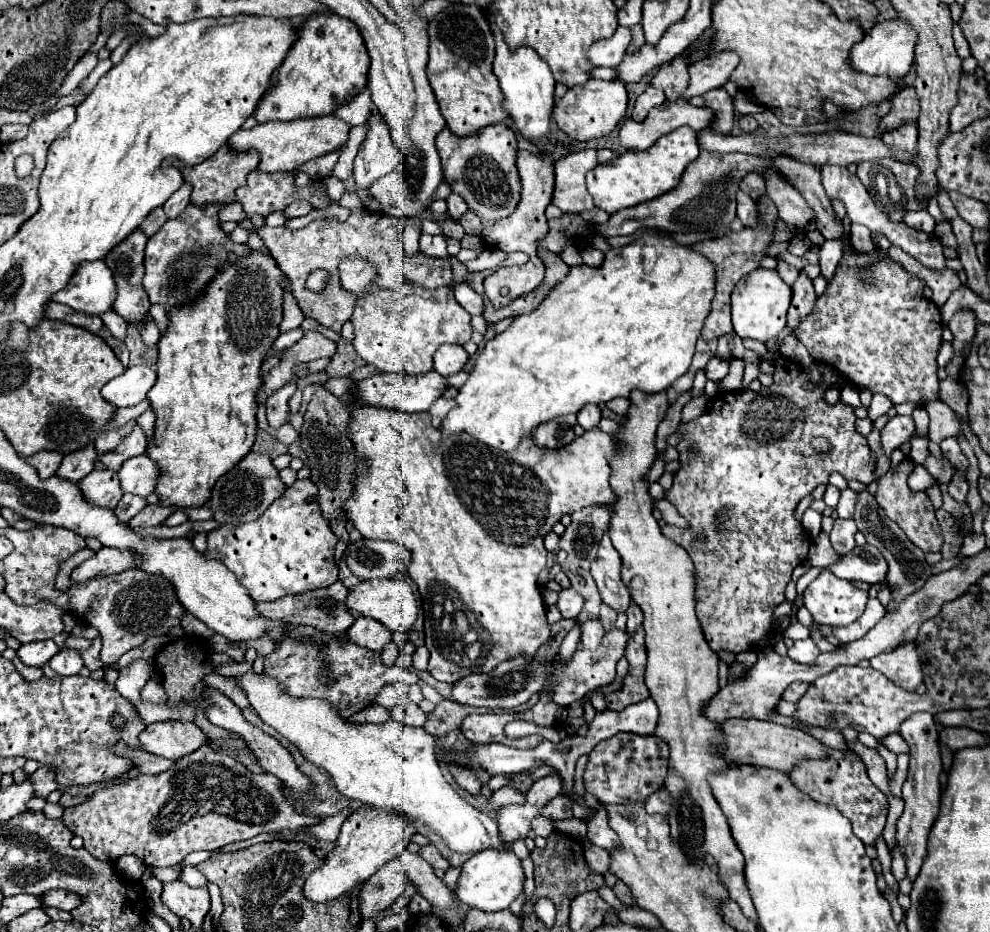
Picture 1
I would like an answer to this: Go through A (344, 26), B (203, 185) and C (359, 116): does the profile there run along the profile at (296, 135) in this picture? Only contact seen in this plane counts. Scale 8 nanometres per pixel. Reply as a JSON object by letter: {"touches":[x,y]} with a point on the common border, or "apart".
{"A":{"touches":[295,119]},"B":{"touches":[245,152]},"C":{"touches":[341,119]}}

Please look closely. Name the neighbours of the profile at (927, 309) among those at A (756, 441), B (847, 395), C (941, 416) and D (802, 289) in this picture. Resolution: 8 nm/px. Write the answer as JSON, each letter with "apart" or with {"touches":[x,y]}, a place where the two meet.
{"A":{"touches":[833,368]},"B":{"touches":[852,385]},"C":{"touches":[932,401]},"D":{"touches":[806,315]}}

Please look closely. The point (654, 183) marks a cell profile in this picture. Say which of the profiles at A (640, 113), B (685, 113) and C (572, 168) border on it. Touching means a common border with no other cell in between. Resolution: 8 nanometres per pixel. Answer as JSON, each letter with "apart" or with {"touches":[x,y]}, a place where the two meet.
{"A":"apart","B":{"touches":[659,138]},"C":{"touches":[587,187]}}

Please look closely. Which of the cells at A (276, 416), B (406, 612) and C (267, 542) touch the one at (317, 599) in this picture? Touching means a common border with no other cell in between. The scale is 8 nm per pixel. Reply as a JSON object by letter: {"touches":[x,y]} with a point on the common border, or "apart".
{"A":"apart","B":{"touches":[344,601]},"C":{"touches":[299,593]}}

